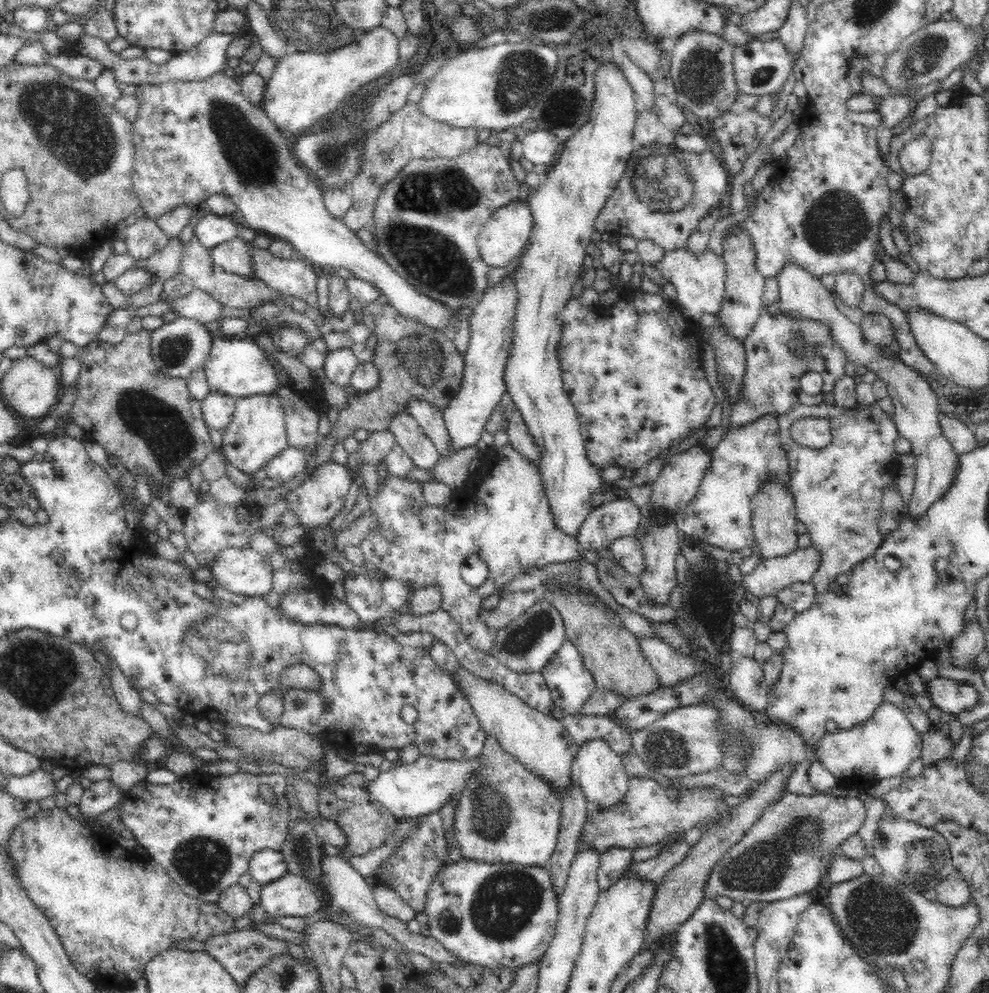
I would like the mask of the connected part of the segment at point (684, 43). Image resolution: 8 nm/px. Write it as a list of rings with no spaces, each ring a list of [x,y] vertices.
[[[690,30],[670,44],[671,76],[677,92],[677,105],[698,118],[711,121],[732,110],[738,98],[735,69],[732,65],[734,46],[719,33]]]

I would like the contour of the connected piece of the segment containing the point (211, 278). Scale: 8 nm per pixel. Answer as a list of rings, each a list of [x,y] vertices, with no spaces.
[[[193,236],[183,248],[182,258],[180,259],[180,273],[191,278],[193,288],[210,293],[223,306],[230,308],[248,308],[249,310],[256,305],[265,302],[279,302],[280,292],[273,291],[263,280],[259,278],[246,278],[237,274],[230,274],[222,267],[215,266],[210,255],[210,249],[202,246],[202,243]]]

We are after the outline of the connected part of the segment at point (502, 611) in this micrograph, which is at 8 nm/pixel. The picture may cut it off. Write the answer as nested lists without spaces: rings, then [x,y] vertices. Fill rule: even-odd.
[[[534,591],[508,592],[501,597],[496,608],[488,610],[482,607],[479,610],[479,619],[494,630],[504,628],[539,599]]]

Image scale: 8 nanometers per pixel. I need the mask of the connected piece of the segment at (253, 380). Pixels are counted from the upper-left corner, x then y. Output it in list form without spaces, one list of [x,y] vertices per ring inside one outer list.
[[[252,336],[214,338],[204,370],[210,391],[220,392],[235,400],[254,395],[270,395],[281,387],[280,374],[268,361],[266,351],[256,344]]]

